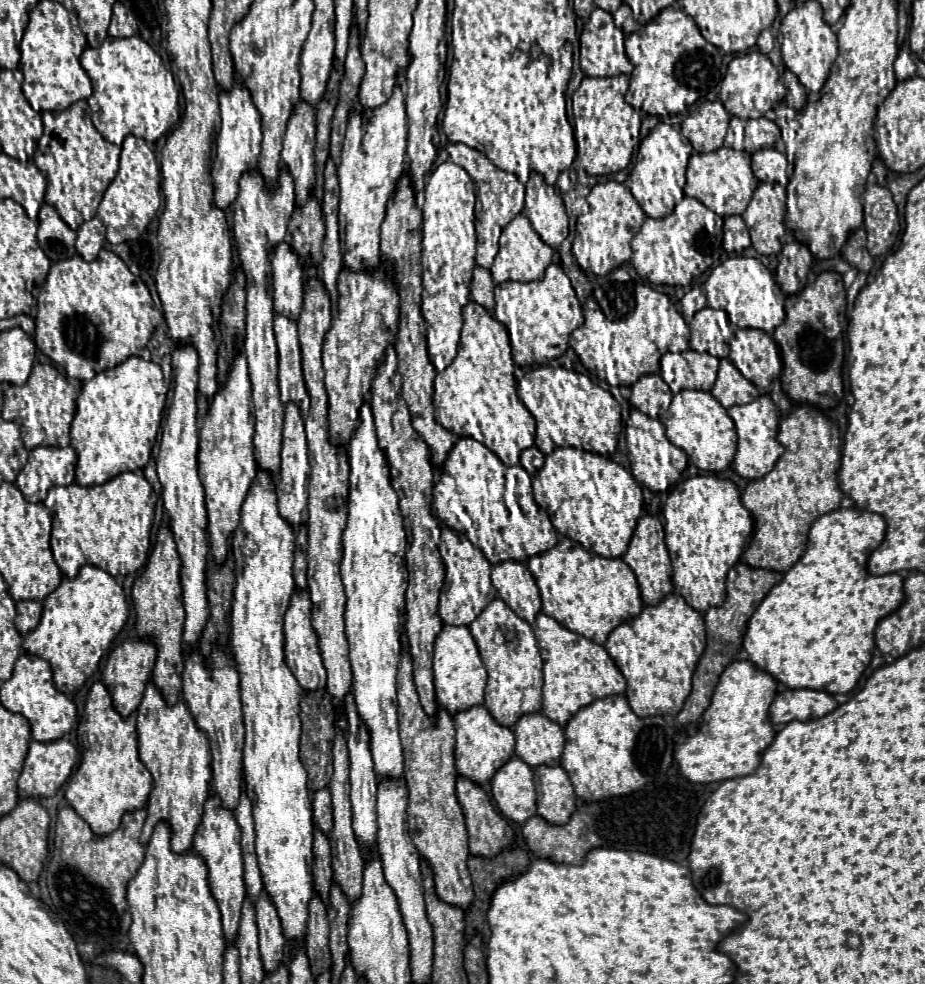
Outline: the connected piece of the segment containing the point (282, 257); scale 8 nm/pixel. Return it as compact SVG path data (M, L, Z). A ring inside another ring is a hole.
M280 242L272 258L274 310L288 318L298 318L304 294L304 266L286 242Z

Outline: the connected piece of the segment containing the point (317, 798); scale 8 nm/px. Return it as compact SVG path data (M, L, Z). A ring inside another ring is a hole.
M322 788L314 794L312 812L314 812L314 824L320 826L324 834L328 834L332 830L332 802L330 802L328 788Z

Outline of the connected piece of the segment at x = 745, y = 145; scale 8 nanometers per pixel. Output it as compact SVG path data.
M732 118L728 134L724 138L724 146L734 150L756 152L760 148L772 148L778 138L780 130L768 118L758 118L758 120Z

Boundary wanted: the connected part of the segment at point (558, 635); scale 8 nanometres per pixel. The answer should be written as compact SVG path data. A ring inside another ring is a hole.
M540 612L532 624L538 640L540 656L544 660L544 694L542 694L542 714L558 722L562 728L566 722L582 708L598 698L624 694L626 680L604 646L570 632L554 618Z

